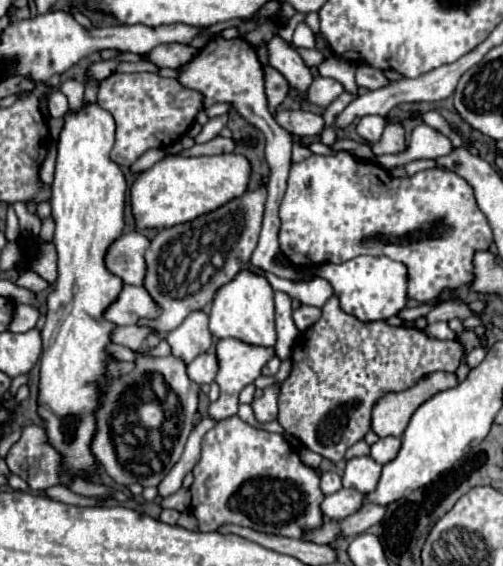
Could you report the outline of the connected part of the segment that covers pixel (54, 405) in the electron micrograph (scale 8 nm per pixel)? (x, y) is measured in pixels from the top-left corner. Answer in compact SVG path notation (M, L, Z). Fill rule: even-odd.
M82 104L80 110L76 112L66 112L64 114L64 126L58 138L58 158L56 158L56 172L54 172L54 184L52 184L52 216L56 220L56 230L54 230L54 244L56 244L56 252L58 252L58 280L54 282L54 288L48 296L48 314L46 314L46 324L42 328L42 360L40 360L40 396L38 396L38 414L46 420L46 434L50 438L50 444L60 452L64 466L68 468L70 474L78 474L82 478L86 478L86 472L94 472L94 456L90 454L90 434L94 434L94 390L98 390L98 382L104 374L104 364L106 360L110 360L110 356L104 352L104 346L110 342L110 330L114 328L114 324L102 320L102 312L106 310L106 306L110 302L114 302L114 298L120 294L122 290L122 280L114 278L114 274L110 274L104 266L104 254L106 254L106 246L110 246L110 242L114 242L114 238L118 238L118 234L122 234L124 228L124 204L126 204L126 178L120 170L120 166L116 162L110 160L110 150L114 146L114 118L108 110L104 110L100 104Z

